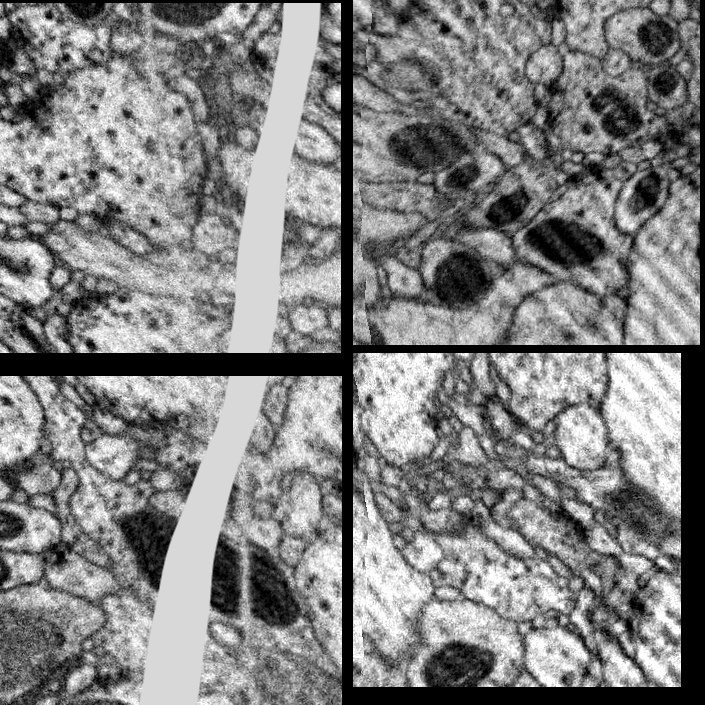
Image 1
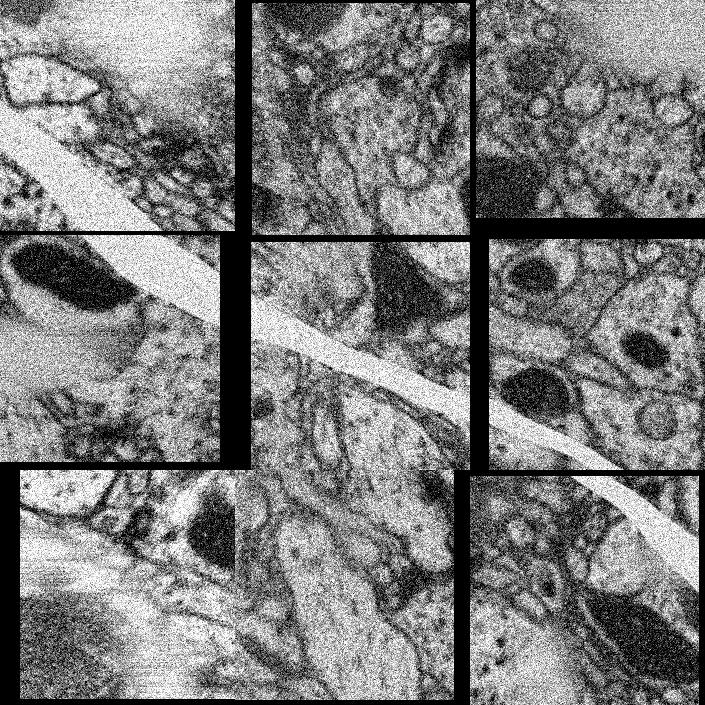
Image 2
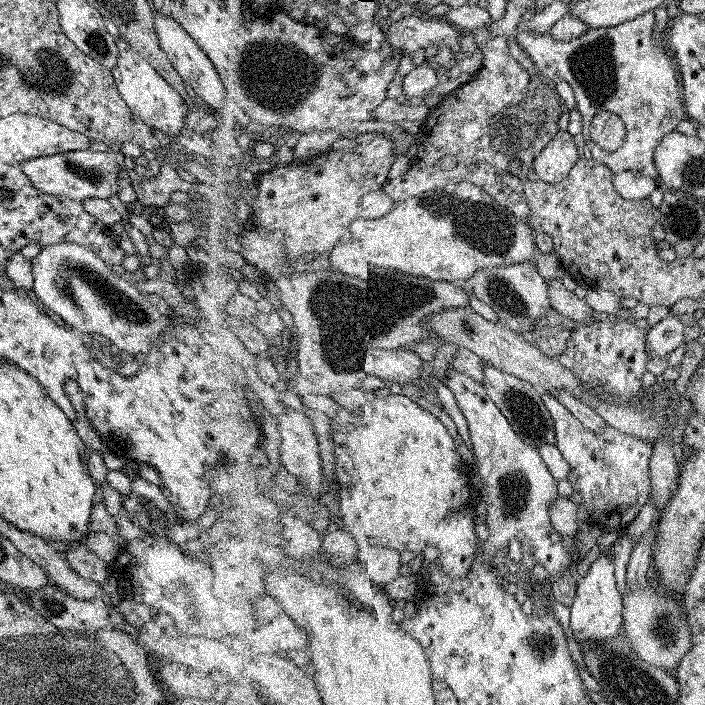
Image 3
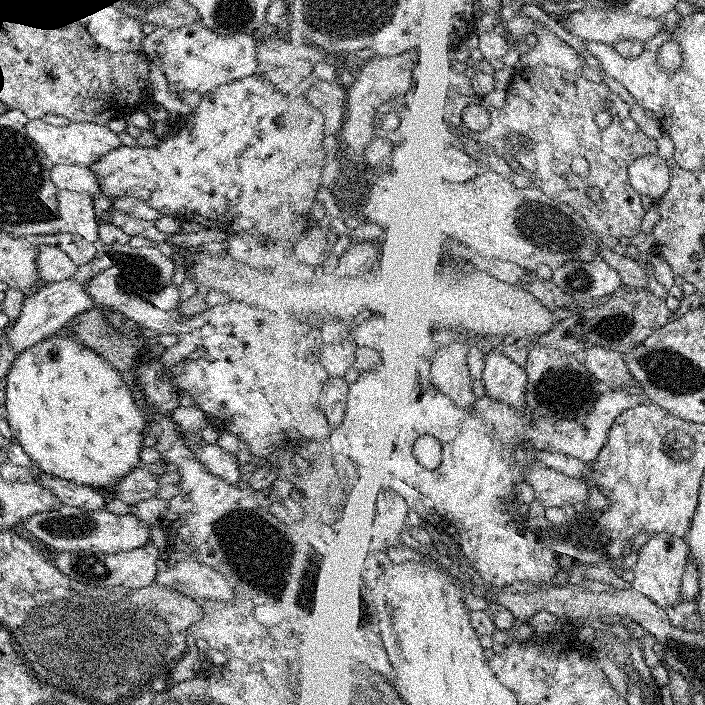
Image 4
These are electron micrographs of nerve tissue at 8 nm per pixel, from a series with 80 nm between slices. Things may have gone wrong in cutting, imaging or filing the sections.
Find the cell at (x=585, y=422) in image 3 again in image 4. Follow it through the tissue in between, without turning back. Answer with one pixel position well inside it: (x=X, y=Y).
(x=606, y=365)

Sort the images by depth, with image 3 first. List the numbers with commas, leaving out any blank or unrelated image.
3, 2, 4, 1

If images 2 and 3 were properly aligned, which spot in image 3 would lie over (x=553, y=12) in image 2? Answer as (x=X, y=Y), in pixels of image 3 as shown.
(x=535, y=77)

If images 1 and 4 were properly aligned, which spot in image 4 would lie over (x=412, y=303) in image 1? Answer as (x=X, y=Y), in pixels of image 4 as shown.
(x=502, y=396)

